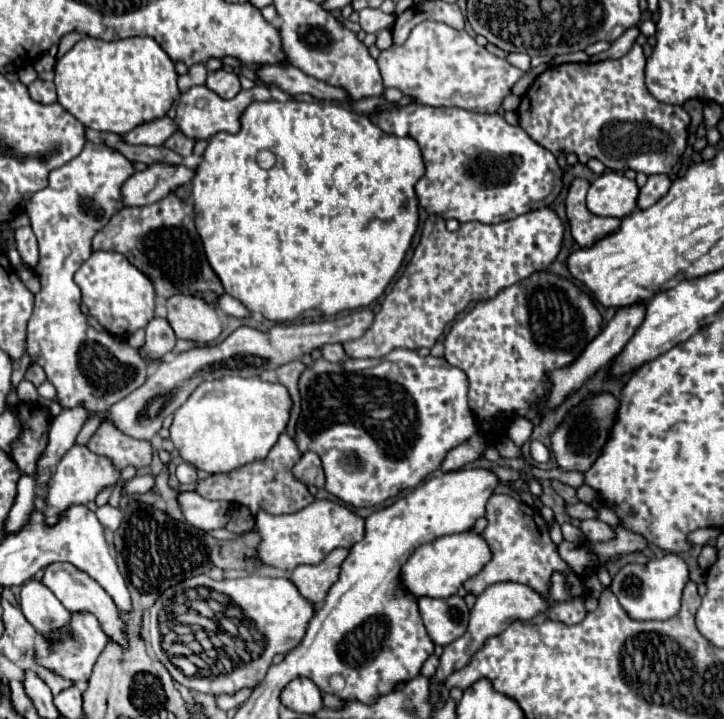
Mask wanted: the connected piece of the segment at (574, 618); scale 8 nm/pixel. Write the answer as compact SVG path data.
M579 598L579 604L555 604L551 606L551 610L547 612L547 616L555 622L563 622L563 624L579 624L585 618L585 606L583 600Z

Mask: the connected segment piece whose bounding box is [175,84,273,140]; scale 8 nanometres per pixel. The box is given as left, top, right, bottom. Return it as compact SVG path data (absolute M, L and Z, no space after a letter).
M257 84L251 90L241 90L233 100L221 100L215 92L209 92L209 88L193 86L185 94L181 94L181 98L179 98L179 102L177 102L179 116L175 116L175 122L185 136L195 138L195 140L201 140L201 138L207 140L219 132L237 134L241 130L241 114L255 100L273 100L269 88Z

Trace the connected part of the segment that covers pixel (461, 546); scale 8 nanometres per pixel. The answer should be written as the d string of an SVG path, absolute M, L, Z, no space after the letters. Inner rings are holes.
M467 530L461 534L441 536L429 544L419 546L413 556L407 560L401 572L401 582L415 596L431 596L431 598L449 598L457 594L465 580L481 572L481 568L491 560L491 548L483 540L481 534Z

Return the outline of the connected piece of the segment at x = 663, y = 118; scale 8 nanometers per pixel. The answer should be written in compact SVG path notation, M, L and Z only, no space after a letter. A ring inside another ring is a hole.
M635 44L623 58L619 60L603 60L603 62L587 62L587 64L561 64L561 66L553 66L553 68L547 68L543 74L539 74L535 78L535 82L529 86L529 90L521 96L521 104L517 108L517 116L519 116L519 126L537 142L541 144L543 148L547 148L551 154L559 156L561 152L565 154L575 154L579 158L581 164L587 164L591 158L597 158L601 160L609 170L615 170L615 172L623 172L627 168L635 170L635 172L643 172L647 176L651 174L669 174L675 164L679 162L679 158L683 156L685 152L685 146L687 146L687 134L689 134L689 124L691 124L691 118L689 114L685 112L683 106L671 106L671 104L665 104L665 102L659 102L657 98L653 98L645 86L645 56L643 56L643 48L639 44Z

